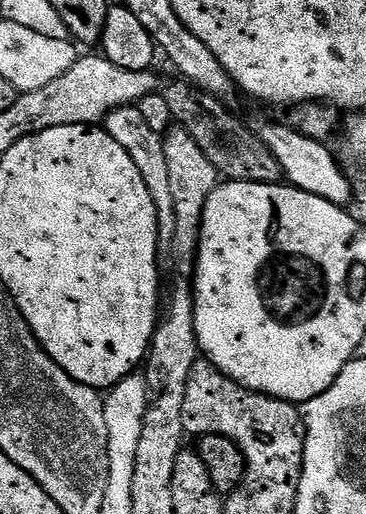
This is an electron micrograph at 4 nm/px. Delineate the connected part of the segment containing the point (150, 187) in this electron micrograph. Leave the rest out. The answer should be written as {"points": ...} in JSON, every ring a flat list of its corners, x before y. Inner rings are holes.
{"points":[[128,105,122,109,111,111,105,116,103,128,109,132,111,139,131,155,135,167,139,167,139,175,143,175,143,183,147,183,147,191,151,191,151,199,155,203,157,212,157,239,158,242,167,243,175,239,175,199,171,195,171,179,167,172,167,151,165,138,162,134,151,131,151,127,139,115,136,107]]}

